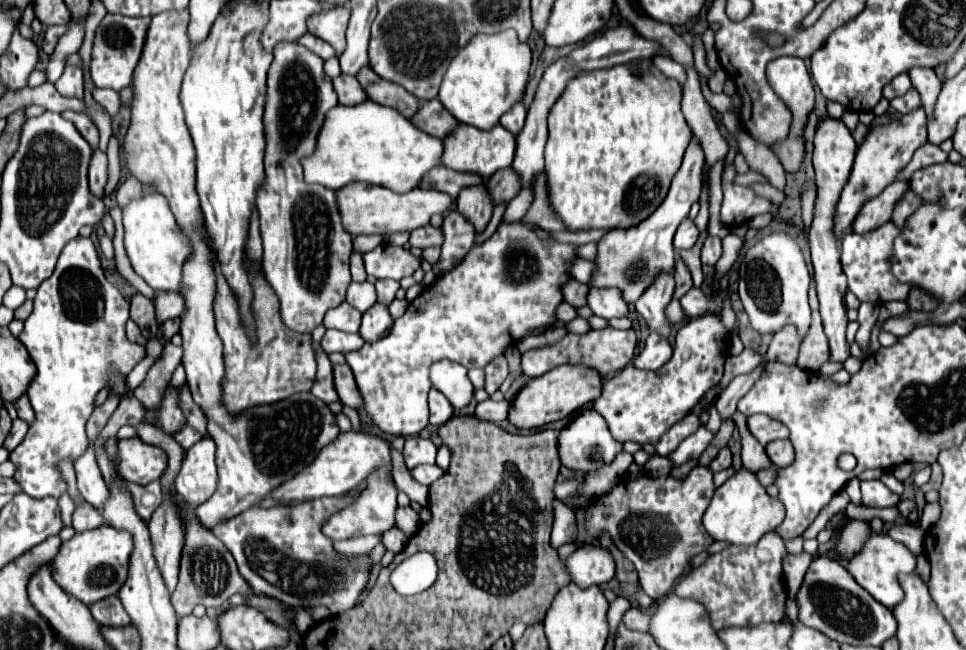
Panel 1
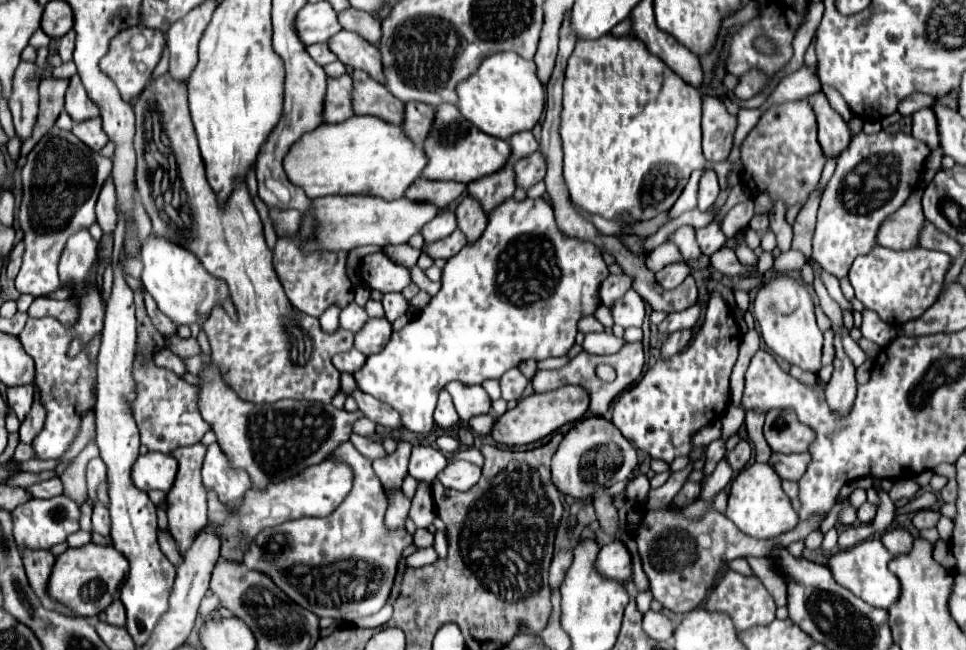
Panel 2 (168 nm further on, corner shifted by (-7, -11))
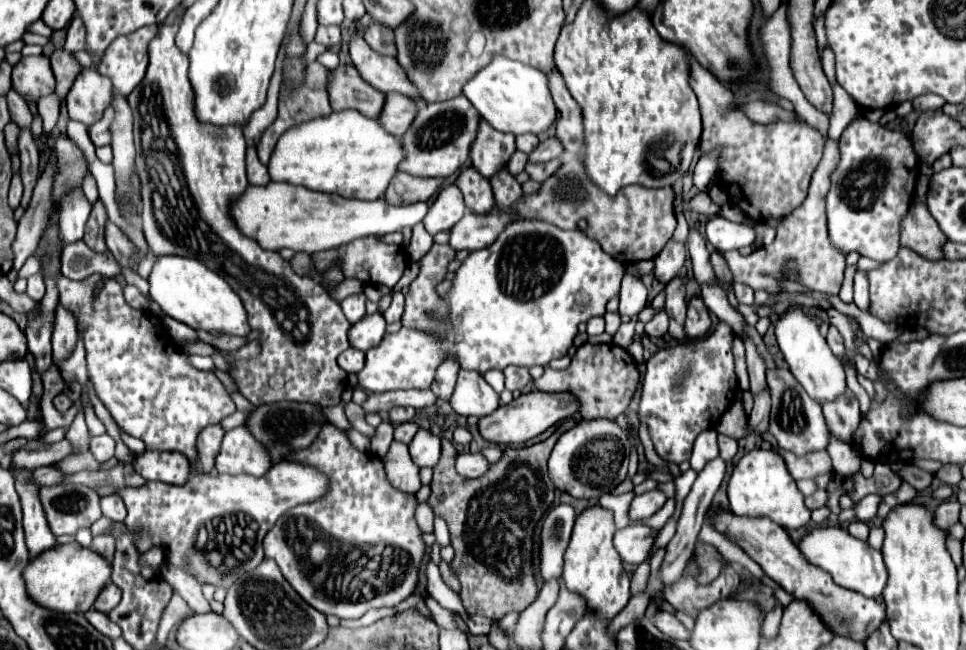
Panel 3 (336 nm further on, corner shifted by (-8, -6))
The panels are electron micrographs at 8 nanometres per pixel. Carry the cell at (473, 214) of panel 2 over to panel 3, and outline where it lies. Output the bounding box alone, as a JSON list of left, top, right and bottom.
[456,167,494,215]

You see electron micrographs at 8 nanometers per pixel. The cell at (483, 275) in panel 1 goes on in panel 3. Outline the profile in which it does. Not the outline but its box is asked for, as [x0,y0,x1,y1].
[358,169,622,393]

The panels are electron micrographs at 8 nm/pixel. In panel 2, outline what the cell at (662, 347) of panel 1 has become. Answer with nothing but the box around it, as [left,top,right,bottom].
[661,330,693,358]

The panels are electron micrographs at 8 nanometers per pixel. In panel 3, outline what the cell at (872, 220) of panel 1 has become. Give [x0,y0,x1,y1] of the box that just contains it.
[900,201,946,259]

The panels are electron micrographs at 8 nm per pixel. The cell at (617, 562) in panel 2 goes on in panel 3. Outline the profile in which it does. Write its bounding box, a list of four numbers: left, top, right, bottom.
[614,525,654,565]

